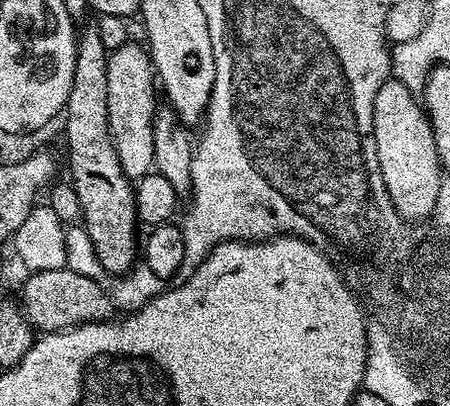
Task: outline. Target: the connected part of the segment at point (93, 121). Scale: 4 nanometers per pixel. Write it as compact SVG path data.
M89 27L80 32L77 40L77 56L75 57L75 77L71 77L71 93L65 102L63 112L65 119L65 143L69 146L69 175L75 193L78 194L81 206L80 218L90 238L95 257L105 273L120 277L130 272L139 259L139 239L137 243L137 206L135 205L134 184L123 173L119 165L119 155L115 153L115 145L111 141L109 132L109 118L107 117L107 61L109 51L105 47L105 39Z

